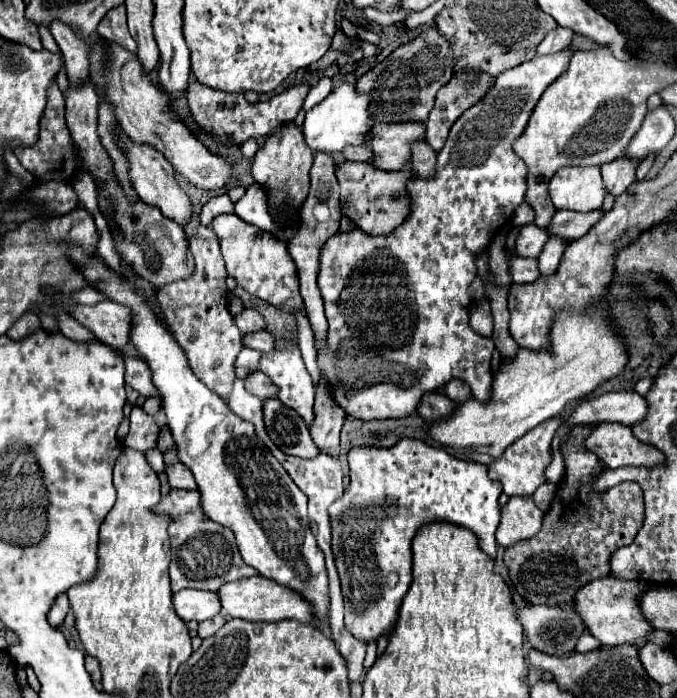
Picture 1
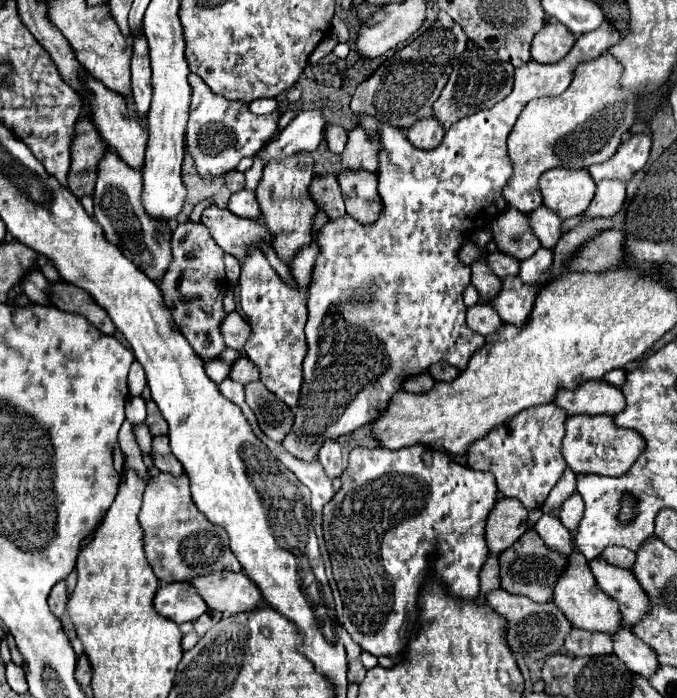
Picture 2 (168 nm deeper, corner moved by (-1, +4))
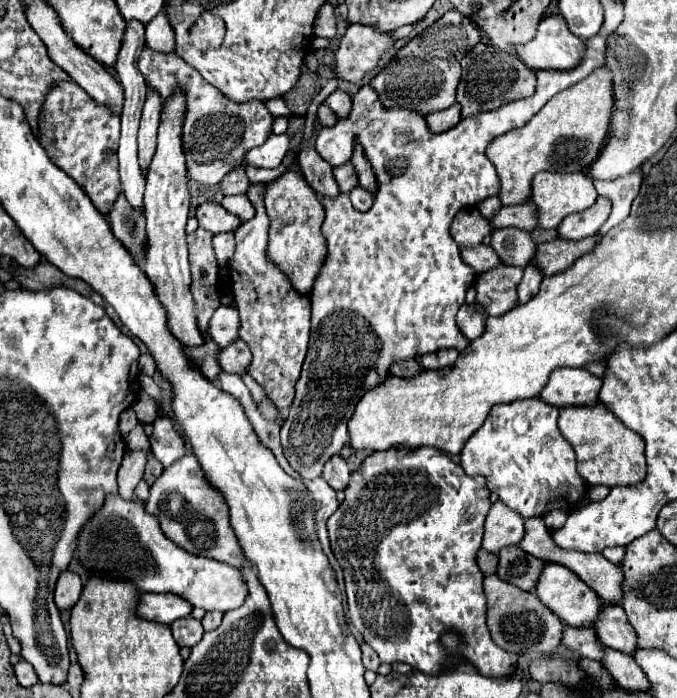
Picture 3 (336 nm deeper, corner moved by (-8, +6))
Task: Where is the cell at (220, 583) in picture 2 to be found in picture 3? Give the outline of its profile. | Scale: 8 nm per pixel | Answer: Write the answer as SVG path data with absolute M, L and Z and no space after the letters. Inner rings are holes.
M118 493L106 495L104 505L84 523L76 539L72 565L90 575L130 583L142 593L174 593L192 607L202 607L204 611L226 613L240 607L248 595L236 567L178 549L176 543L170 543L170 539L162 535L158 517L146 511L144 501L122 499Z

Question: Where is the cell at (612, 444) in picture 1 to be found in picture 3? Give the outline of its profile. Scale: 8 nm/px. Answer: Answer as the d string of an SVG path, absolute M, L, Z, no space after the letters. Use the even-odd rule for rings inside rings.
M602 403L582 407L562 407L558 427L578 457L578 473L588 485L634 485L646 477L644 439L630 431L612 411Z

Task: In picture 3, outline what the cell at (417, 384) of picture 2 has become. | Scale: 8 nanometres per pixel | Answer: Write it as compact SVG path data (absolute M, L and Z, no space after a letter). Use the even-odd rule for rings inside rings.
M406 359L406 361L392 363L390 373L392 373L392 375L398 375L398 377L412 377L412 375L416 375L420 369L422 369L422 367L418 365L416 359Z

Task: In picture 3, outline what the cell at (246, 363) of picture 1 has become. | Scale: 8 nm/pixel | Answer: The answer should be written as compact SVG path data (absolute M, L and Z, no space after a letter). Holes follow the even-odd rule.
M210 339L202 345L202 347L192 347L192 349L184 349L184 355L188 355L190 363L194 367L200 369L200 373L204 377L208 377L210 381L214 381L220 373L218 369L218 361L216 361L216 355L218 355L218 345L214 345Z

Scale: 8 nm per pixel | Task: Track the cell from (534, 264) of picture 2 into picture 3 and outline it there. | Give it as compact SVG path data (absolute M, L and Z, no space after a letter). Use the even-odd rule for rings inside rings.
M526 265L524 267L524 277L522 277L520 285L518 285L518 305L530 301L538 293L540 281L542 281L542 273L536 267Z

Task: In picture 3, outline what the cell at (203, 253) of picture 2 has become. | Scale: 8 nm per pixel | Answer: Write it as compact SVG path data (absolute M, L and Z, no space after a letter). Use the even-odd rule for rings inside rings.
M196 229L194 233L190 233L188 251L190 251L190 271L192 271L190 291L196 303L198 327L202 333L206 333L212 313L220 307L218 263L212 247L212 233L206 229Z

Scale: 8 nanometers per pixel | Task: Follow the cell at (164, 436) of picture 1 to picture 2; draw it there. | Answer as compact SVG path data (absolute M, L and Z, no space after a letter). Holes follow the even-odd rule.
M147 401L147 421L145 423L147 423L153 437L167 435L167 421L163 419L163 415L159 413L159 409L153 401Z

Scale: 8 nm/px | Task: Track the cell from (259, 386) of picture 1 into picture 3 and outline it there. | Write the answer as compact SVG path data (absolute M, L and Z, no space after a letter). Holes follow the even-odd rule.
M236 339L218 353L218 365L226 373L244 373L248 363L250 363L250 349L242 339Z

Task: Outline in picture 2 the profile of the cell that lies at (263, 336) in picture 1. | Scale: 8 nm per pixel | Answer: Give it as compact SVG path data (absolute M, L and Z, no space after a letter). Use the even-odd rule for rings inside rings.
M233 311L233 313L229 313L227 319L223 321L221 333L223 333L223 339L225 339L225 343L227 343L229 347L241 351L243 345L247 343L247 337L251 335L251 329L249 329L247 321L245 321L237 311Z

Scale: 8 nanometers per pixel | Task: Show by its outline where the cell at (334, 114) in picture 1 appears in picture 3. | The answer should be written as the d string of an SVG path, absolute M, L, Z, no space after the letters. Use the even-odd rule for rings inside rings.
M270 135L262 147L254 147L246 151L242 165L254 165L254 167L266 167L274 169L282 163L284 155L288 153L288 135Z

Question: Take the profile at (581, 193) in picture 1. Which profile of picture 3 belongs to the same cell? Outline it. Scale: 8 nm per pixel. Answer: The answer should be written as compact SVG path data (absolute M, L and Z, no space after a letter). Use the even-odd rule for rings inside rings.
M540 171L532 179L532 191L530 191L528 201L538 211L538 227L540 229L556 229L566 215L592 207L596 203L596 199L598 199L598 193L596 193L594 183L588 175L584 175L584 173L548 173L548 171Z

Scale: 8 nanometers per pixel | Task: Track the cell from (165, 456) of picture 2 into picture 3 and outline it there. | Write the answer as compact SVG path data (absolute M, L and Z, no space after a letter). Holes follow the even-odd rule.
M166 413L156 415L152 427L154 427L154 429L152 429L152 437L150 437L152 455L154 455L164 467L172 465L174 461L178 461L180 457L186 455L182 435L174 429L174 421L172 421Z

